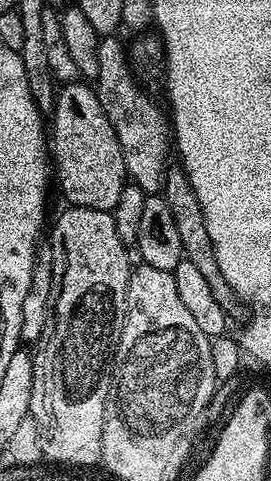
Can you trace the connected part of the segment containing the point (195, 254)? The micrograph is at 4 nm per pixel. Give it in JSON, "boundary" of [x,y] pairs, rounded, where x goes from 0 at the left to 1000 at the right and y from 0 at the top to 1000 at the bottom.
{"boundary":[[[613,349],[601,370],[601,407],[616,430],[631,430],[631,455],[646,455],[646,472],[661,480],[661,505],[679,541],[720,547],[720,557],[749,570],[749,580],[779,595],[793,622],[808,622],[808,638],[823,638],[834,661],[897,655],[911,636],[845,588],[823,580],[823,563],[808,563],[808,547],[793,538],[793,522],[779,505],[779,489],[764,489],[764,464],[749,455],[749,439],[734,430],[734,414],[697,378],[697,362],[679,349]]]}

